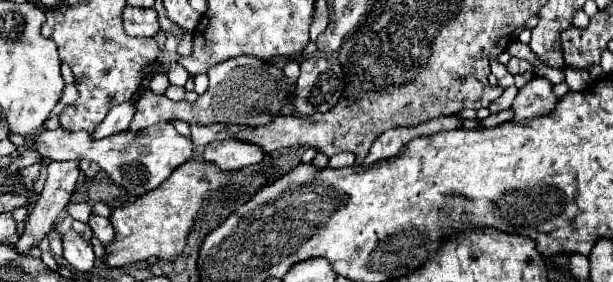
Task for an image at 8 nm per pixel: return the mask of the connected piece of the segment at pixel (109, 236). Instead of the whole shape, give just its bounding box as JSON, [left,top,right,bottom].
[90,216,114,248]

